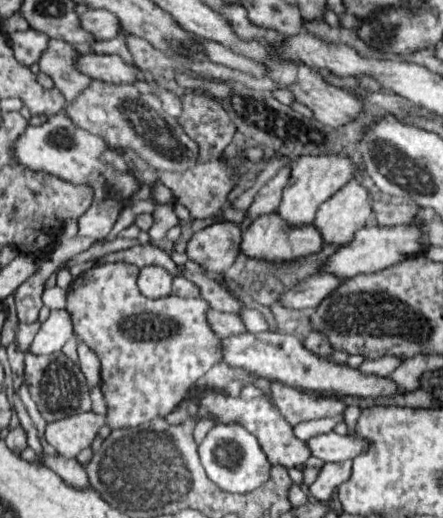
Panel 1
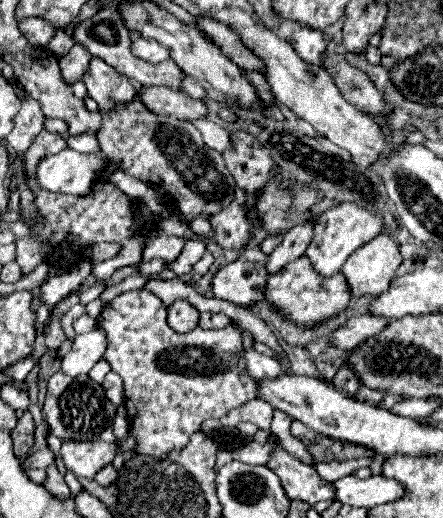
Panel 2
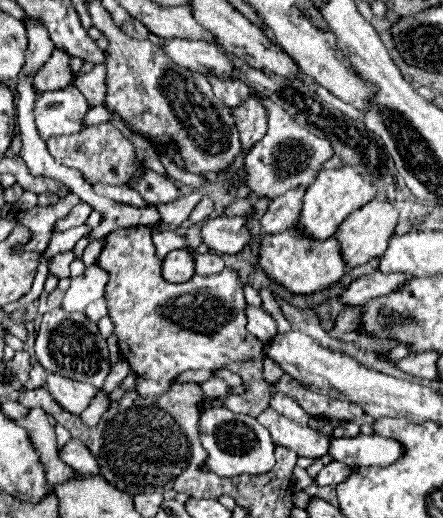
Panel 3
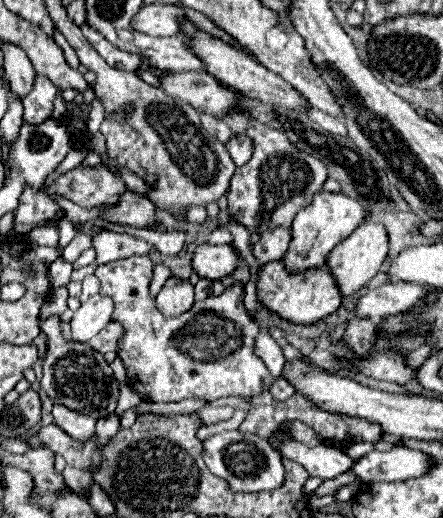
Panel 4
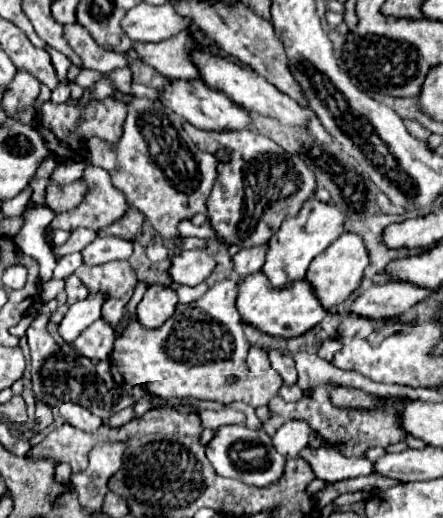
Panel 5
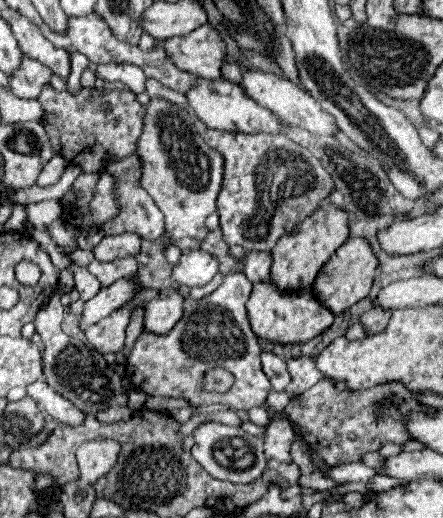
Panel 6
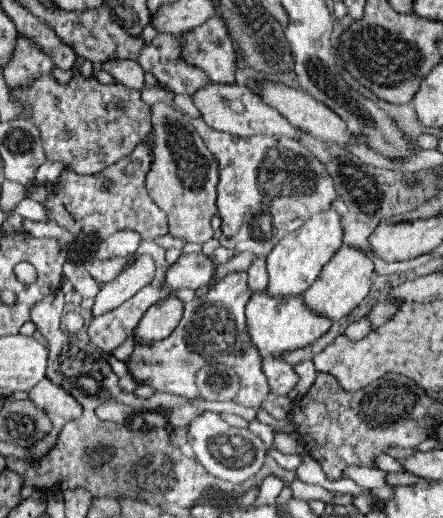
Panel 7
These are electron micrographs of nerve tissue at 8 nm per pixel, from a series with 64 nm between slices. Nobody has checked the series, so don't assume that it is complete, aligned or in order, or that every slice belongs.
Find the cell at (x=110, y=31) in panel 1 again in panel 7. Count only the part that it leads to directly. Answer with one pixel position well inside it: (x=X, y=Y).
(x=194, y=9)

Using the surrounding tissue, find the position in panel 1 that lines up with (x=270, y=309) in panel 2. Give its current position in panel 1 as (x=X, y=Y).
(x=242, y=271)

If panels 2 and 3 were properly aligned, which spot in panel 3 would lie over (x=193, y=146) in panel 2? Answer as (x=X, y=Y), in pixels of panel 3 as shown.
(x=198, y=94)

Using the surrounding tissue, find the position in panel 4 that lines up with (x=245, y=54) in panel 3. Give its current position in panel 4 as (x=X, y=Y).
(x=229, y=79)

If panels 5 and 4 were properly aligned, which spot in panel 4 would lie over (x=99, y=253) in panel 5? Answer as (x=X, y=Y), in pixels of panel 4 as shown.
(x=115, y=247)

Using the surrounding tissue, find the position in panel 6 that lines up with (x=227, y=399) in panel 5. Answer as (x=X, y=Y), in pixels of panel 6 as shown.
(x=215, y=401)

